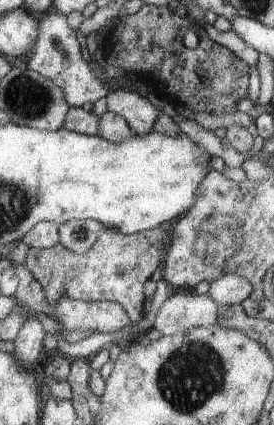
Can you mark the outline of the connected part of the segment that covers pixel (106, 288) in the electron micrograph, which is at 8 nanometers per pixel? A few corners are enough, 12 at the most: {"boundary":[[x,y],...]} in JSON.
{"boundary":[[174,223],[108,228],[82,254],[31,248],[48,302],[117,302],[145,317]]}

